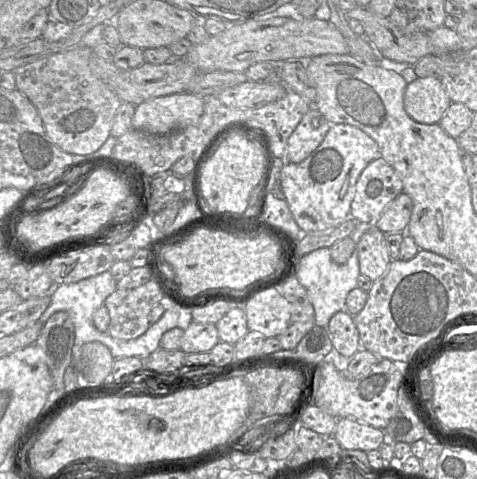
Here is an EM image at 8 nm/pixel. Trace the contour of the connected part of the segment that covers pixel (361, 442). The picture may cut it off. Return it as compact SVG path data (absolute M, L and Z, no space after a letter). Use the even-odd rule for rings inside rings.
M342 418L334 431L334 437L344 450L377 450L384 444L384 431L358 421Z

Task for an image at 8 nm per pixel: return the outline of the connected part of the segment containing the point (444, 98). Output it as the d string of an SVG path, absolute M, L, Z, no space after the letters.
M439 77L416 78L404 92L404 109L418 123L439 123L451 104Z

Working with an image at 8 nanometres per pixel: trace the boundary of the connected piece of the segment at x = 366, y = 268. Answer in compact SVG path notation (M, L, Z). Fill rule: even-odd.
M372 226L357 242L360 273L372 281L377 280L387 270L392 261L385 240L385 234Z

